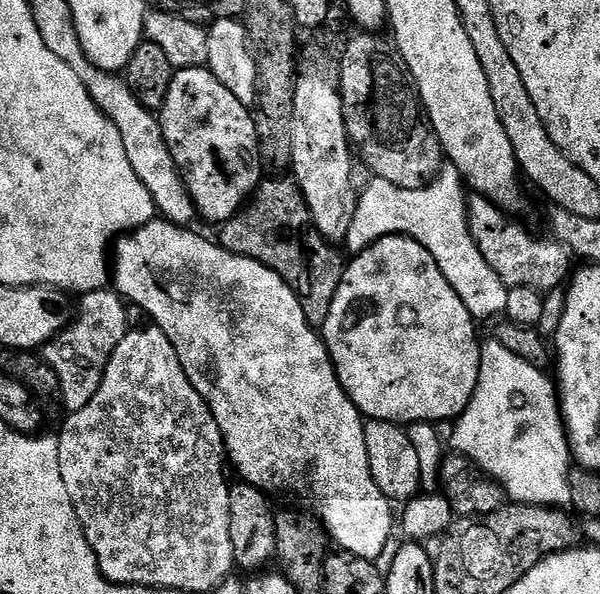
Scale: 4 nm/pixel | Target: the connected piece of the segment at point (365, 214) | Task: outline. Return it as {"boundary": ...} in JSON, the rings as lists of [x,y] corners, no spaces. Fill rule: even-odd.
{"boundary":[[[450,164],[444,165],[439,177],[421,190],[406,190],[397,184],[389,184],[384,178],[372,177],[370,181],[358,195],[357,212],[350,225],[349,247],[352,255],[362,253],[375,241],[392,234],[410,236],[427,248],[433,260],[437,260],[445,280],[449,280],[453,292],[461,296],[472,318],[482,320],[495,318],[498,314],[499,317],[506,315],[509,288],[501,276],[489,268],[489,260],[481,256],[481,248],[477,248],[473,240],[467,223],[469,194],[459,169]]]}

